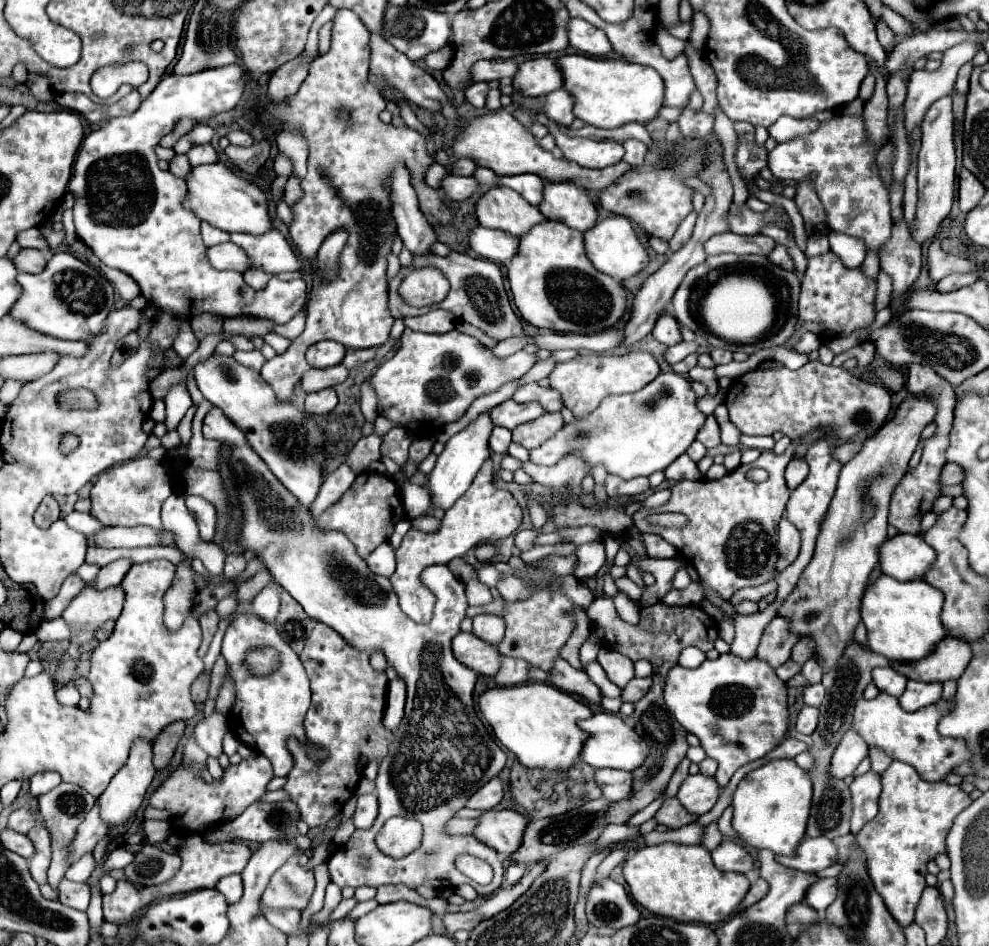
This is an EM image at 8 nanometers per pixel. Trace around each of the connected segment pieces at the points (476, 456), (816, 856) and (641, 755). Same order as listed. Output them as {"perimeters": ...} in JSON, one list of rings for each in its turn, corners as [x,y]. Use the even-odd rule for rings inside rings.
{"perimeters":[[[[487,411],[487,413],[481,413],[463,431],[459,431],[457,435],[453,435],[447,441],[443,453],[437,457],[435,469],[429,475],[429,491],[431,491],[431,499],[433,499],[433,509],[449,509],[449,505],[453,505],[469,489],[479,467],[491,455],[489,453],[491,431],[493,431],[493,423],[491,423],[489,411]]],[[[805,837],[799,845],[797,857],[777,857],[785,867],[799,869],[803,873],[817,873],[833,863],[837,863],[837,847],[827,837]],[[821,867],[821,869],[809,869]]],[[[597,713],[589,719],[577,721],[577,725],[589,735],[583,743],[579,759],[585,761],[587,765],[601,769],[601,767],[611,767],[611,769],[623,769],[623,771],[633,771],[635,765],[641,765],[645,759],[645,753],[649,753],[649,747],[637,733],[615,713]]]]}

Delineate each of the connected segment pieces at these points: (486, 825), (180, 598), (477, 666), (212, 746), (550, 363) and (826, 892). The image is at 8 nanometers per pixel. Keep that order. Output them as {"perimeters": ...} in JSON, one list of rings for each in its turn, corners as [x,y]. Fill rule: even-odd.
{"perimeters":[[[[489,809],[477,819],[475,837],[483,845],[495,849],[501,855],[513,853],[521,843],[521,831],[527,825],[527,817],[517,811],[495,811]]],[[[187,557],[187,565],[177,567],[175,581],[171,589],[165,595],[165,625],[175,631],[181,627],[185,615],[193,607],[193,597],[195,597],[195,587],[193,587],[193,577],[191,577],[191,567],[189,567],[191,557]]],[[[461,631],[459,635],[455,635],[453,653],[463,665],[481,675],[495,675],[501,667],[501,653],[497,645],[485,643],[473,633]]],[[[213,713],[211,717],[199,721],[195,727],[197,745],[213,759],[219,759],[219,755],[223,753],[221,739],[225,735],[225,725],[227,725],[227,719],[219,713]]],[[[545,359],[545,361],[539,361],[529,373],[527,373],[527,377],[523,379],[519,379],[521,383],[533,383],[533,381],[541,381],[541,379],[545,379],[553,369],[555,369],[555,365],[557,365],[557,361],[553,361],[553,359]]],[[[821,879],[817,881],[817,885],[813,885],[813,889],[809,889],[805,903],[809,903],[813,909],[817,909],[817,913],[823,913],[837,897],[837,879]]]]}

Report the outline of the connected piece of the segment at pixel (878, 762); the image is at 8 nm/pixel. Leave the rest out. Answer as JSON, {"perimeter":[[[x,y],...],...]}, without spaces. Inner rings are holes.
{"perimeter":[[[869,749],[869,757],[871,757],[871,771],[875,771],[875,773],[883,773],[893,761],[891,757],[885,757],[885,753],[881,753],[881,749]]]}

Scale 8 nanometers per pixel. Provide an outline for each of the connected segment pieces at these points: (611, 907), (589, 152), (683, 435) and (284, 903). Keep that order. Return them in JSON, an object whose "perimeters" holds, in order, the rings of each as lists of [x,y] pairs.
{"perimeters":[[[[605,879],[601,885],[593,887],[587,899],[587,921],[593,927],[623,929],[639,921],[639,909],[629,899],[623,885],[613,879]]],[[[538,114],[533,122],[536,123],[537,120],[547,120],[545,125],[549,133],[555,137],[555,143],[561,149],[563,157],[567,161],[579,163],[581,167],[603,169],[613,163],[619,163],[625,153],[623,145],[617,141],[595,141],[595,139],[585,139],[585,137],[569,137],[559,129],[557,123],[548,120],[543,114]]],[[[661,373],[657,375],[649,385],[645,385],[641,391],[631,395],[609,395],[601,401],[601,405],[583,417],[573,417],[571,423],[565,423],[553,437],[549,437],[541,447],[531,451],[531,461],[537,465],[557,465],[559,459],[567,455],[579,457],[587,465],[587,473],[591,475],[593,467],[603,465],[609,475],[617,475],[625,481],[639,477],[639,475],[651,475],[655,471],[663,471],[673,463],[685,449],[695,441],[697,431],[701,429],[705,415],[695,407],[697,395],[693,393],[687,379],[683,379],[677,373]]],[[[287,861],[279,867],[261,897],[261,903],[269,909],[299,909],[303,911],[315,888],[313,871],[303,869],[295,861]]]]}

